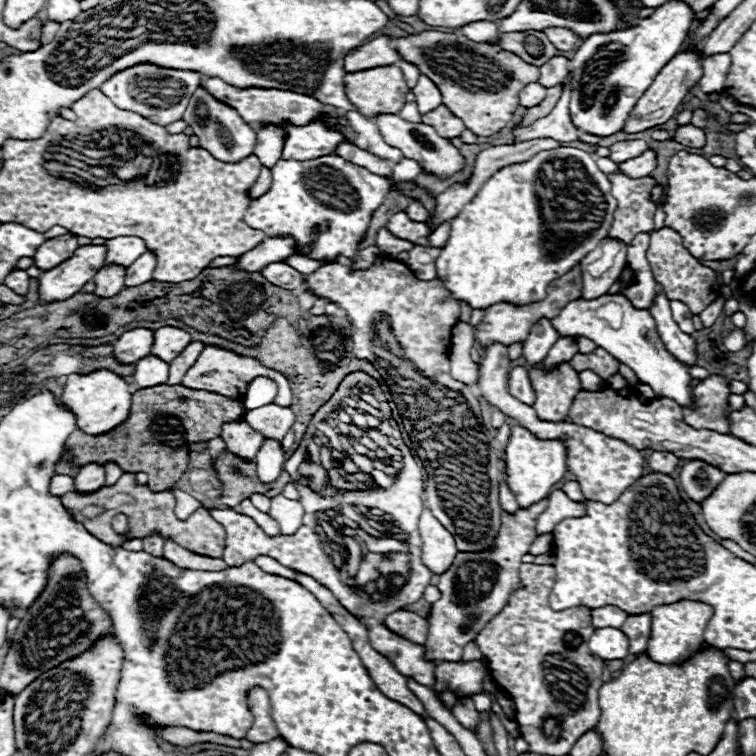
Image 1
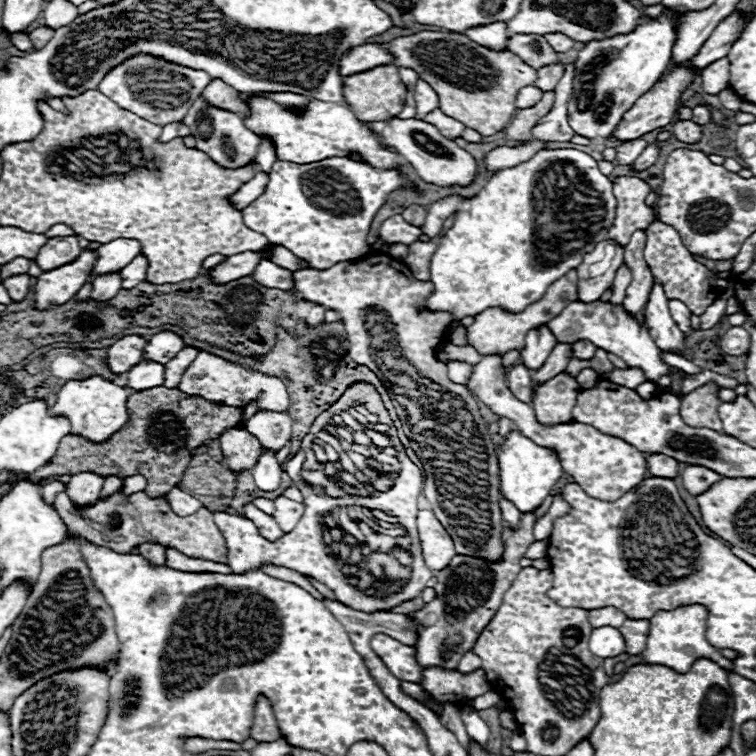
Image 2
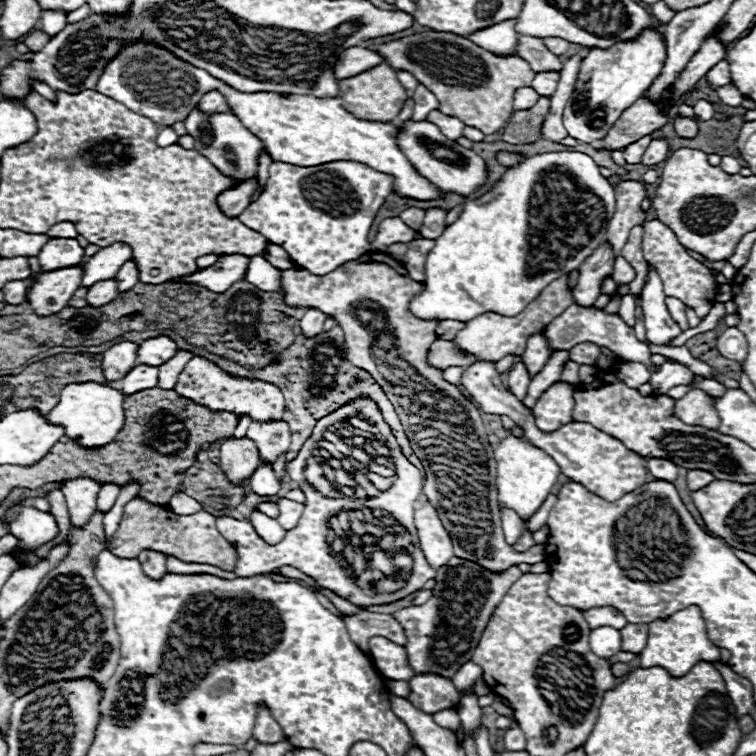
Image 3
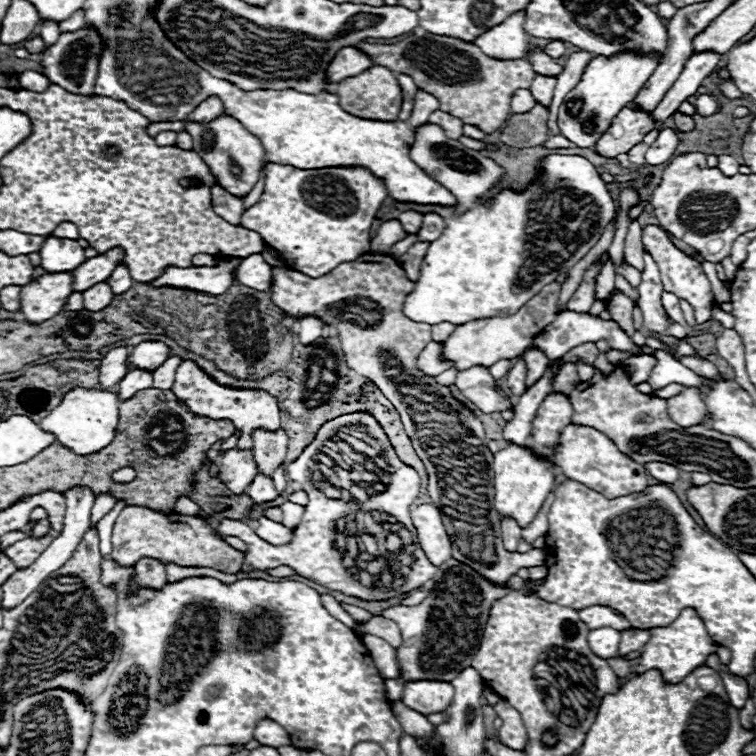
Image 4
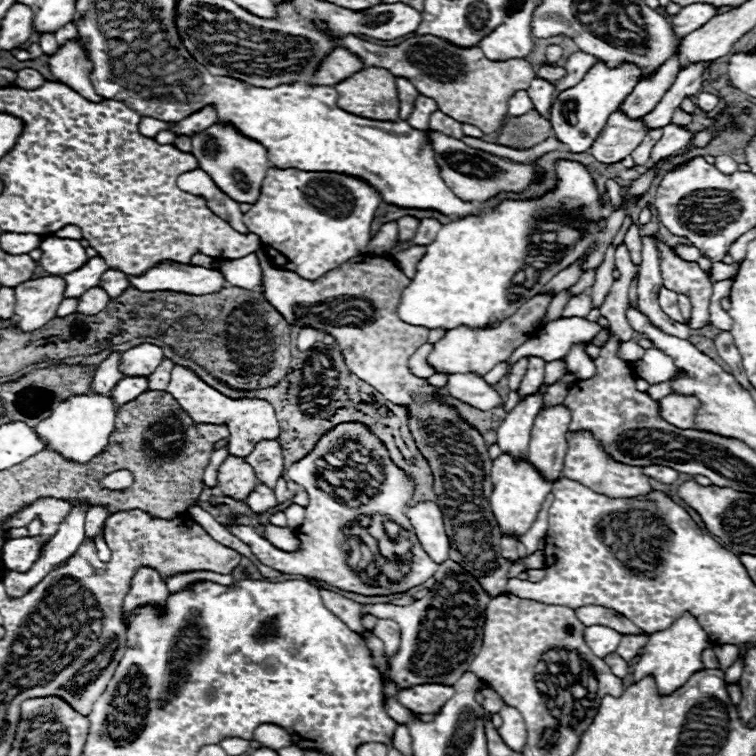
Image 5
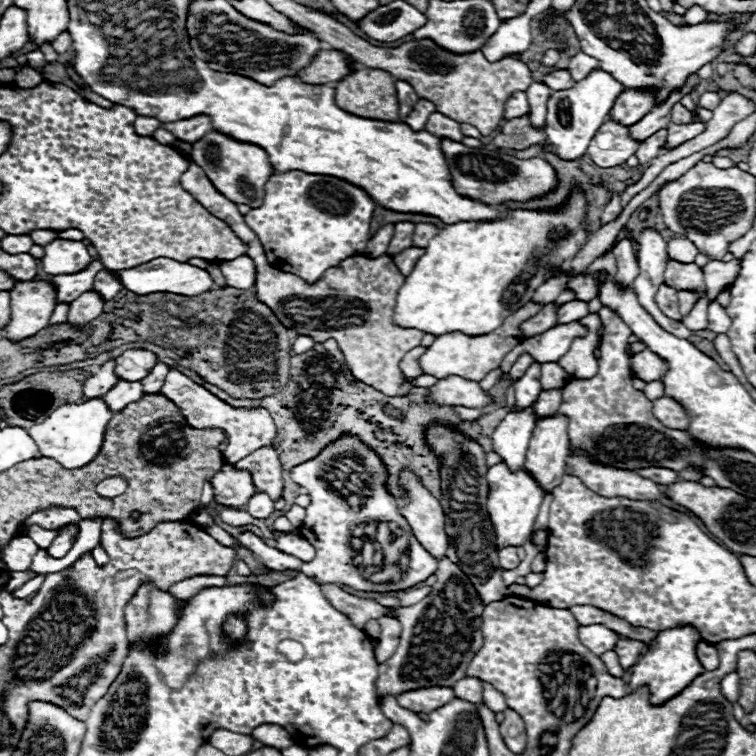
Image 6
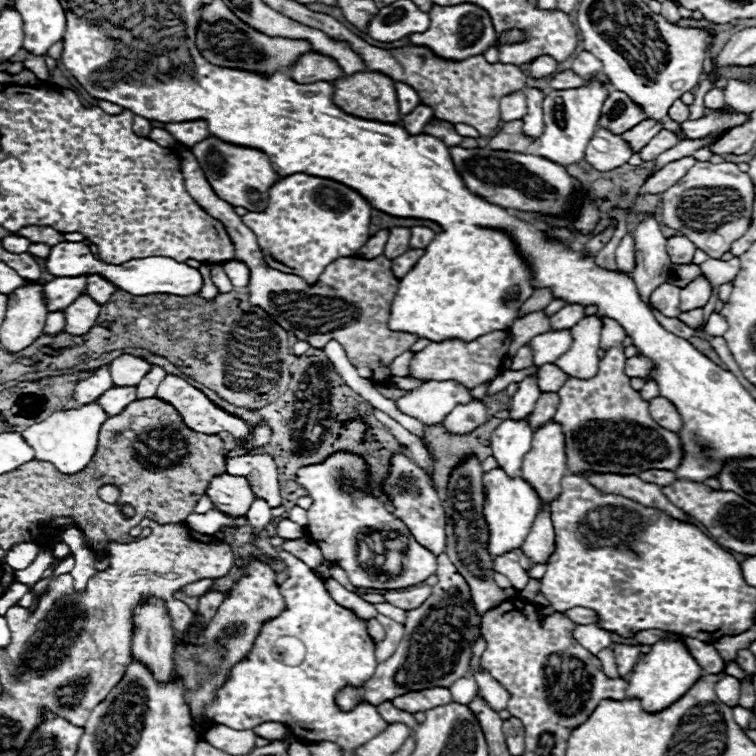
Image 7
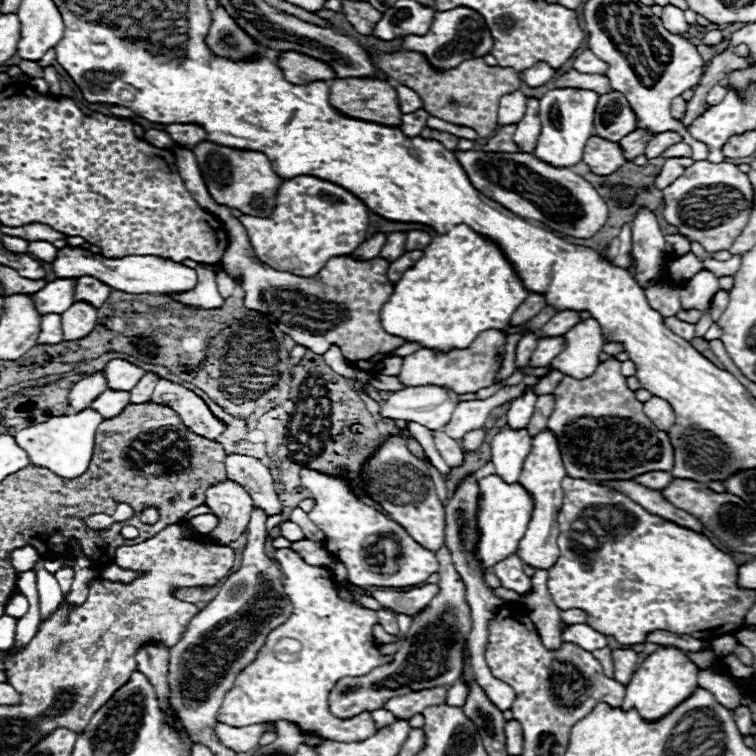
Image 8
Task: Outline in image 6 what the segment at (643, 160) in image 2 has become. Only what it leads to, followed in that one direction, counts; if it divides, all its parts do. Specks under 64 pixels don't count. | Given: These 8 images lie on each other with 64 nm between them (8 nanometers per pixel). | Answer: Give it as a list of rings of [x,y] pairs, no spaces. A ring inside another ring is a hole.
[[[690,122],[690,124],[670,124],[668,126],[668,148],[676,148],[678,144],[696,138],[706,128],[704,122]]]

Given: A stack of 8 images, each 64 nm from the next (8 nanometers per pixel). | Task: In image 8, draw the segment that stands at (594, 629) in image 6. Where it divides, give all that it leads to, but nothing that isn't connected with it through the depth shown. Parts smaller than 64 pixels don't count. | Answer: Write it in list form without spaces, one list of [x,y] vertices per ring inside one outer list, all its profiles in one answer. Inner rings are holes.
[[[572,624],[572,626],[568,626],[562,632],[562,640],[564,642],[572,642],[572,644],[576,644],[576,646],[588,650],[588,652],[594,652],[598,648],[608,646],[606,636],[600,634],[600,632],[596,632],[596,630],[592,630],[586,624]]]

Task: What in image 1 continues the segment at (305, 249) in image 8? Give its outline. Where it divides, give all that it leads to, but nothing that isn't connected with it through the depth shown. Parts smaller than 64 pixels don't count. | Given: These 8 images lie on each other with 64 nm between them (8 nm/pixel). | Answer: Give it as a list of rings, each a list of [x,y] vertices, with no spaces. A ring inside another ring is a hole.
[[[322,156],[306,162],[278,160],[272,168],[270,190],[250,204],[244,222],[254,230],[262,230],[266,236],[292,236],[296,244],[310,246],[306,258],[332,264],[340,256],[354,258],[358,254],[372,214],[382,206],[388,192],[392,192],[390,178],[372,174],[340,156]],[[404,158],[400,164],[396,164],[396,182],[412,180],[412,178],[416,178],[420,172],[422,172],[422,170],[420,170],[418,162]]]

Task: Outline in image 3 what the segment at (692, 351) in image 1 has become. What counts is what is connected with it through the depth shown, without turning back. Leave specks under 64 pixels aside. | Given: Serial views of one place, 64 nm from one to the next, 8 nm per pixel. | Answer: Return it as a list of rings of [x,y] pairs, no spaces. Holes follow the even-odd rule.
[[[648,264],[648,278],[642,286],[640,298],[642,298],[640,308],[642,308],[642,316],[644,316],[646,338],[652,344],[666,344],[668,340],[682,334],[682,328],[668,314],[668,308],[664,304],[666,294],[662,290],[662,280],[660,280],[656,268],[652,268],[650,264]]]

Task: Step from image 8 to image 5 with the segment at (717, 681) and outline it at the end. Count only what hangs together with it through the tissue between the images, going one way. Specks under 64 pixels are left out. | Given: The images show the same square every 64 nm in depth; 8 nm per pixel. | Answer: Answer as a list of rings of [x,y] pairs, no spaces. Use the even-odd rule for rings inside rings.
[[[742,648],[738,660],[726,670],[726,674],[724,674],[724,682],[726,682],[726,684],[736,684],[736,682],[740,680],[740,674],[742,674],[742,654],[744,654],[746,650],[748,650],[748,648]]]

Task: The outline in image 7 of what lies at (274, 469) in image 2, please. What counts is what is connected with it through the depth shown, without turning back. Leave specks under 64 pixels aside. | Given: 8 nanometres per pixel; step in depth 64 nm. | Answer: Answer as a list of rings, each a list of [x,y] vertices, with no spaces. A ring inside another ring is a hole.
[[[254,500],[252,508],[250,508],[250,514],[248,514],[248,522],[250,526],[254,528],[254,532],[262,532],[266,530],[266,524],[270,522],[270,506],[264,502],[264,500]]]

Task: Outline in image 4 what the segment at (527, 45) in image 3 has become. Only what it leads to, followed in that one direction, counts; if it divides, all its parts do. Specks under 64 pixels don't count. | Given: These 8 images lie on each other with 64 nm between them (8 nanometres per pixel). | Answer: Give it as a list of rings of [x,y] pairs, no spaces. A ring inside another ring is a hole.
[[[540,50],[530,52],[530,54],[528,54],[528,60],[530,60],[534,72],[536,72],[536,74],[542,74],[542,76],[554,76],[554,78],[556,78],[556,76],[560,76],[562,70],[564,70],[554,58],[546,56],[546,54],[540,52]]]

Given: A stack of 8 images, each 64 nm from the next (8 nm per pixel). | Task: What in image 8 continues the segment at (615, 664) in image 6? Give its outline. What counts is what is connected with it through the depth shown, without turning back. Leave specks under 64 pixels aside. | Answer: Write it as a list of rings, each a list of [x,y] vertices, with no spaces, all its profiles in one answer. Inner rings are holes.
[[[606,646],[606,648],[600,648],[600,650],[596,650],[594,652],[594,656],[600,660],[600,664],[602,664],[602,668],[604,668],[604,672],[606,672],[606,676],[614,676],[614,668],[612,668],[612,650]]]

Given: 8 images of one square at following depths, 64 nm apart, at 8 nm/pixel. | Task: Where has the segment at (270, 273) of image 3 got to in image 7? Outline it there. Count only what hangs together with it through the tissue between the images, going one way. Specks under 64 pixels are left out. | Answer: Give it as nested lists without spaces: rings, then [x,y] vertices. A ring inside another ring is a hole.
[[[234,260],[234,262],[224,262],[222,268],[224,268],[224,272],[226,272],[228,278],[230,278],[230,282],[232,282],[236,288],[244,288],[244,286],[248,284],[248,268],[246,268],[246,264]]]

